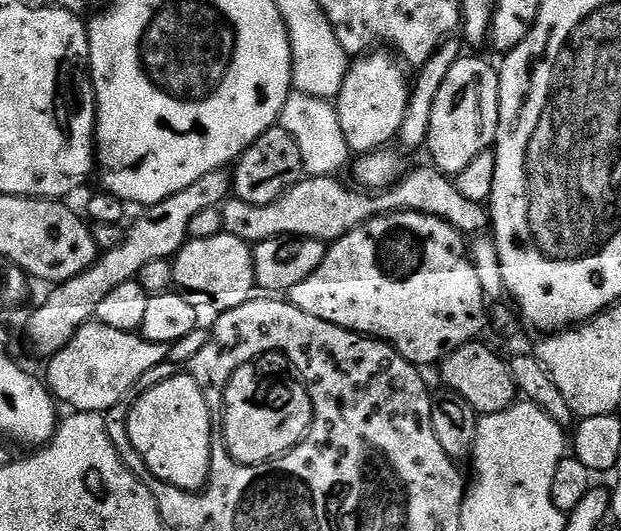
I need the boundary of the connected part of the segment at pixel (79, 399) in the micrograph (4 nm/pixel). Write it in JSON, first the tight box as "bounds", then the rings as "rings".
{"bounds":[44,322,167,414],"rings":[[[91,322],[80,326],[76,334],[63,346],[55,356],[49,357],[44,375],[44,383],[50,389],[55,401],[64,403],[74,412],[101,412],[103,414],[119,407],[122,399],[149,374],[166,360],[167,345],[148,342],[138,332],[112,330],[112,326],[104,326]]]}

